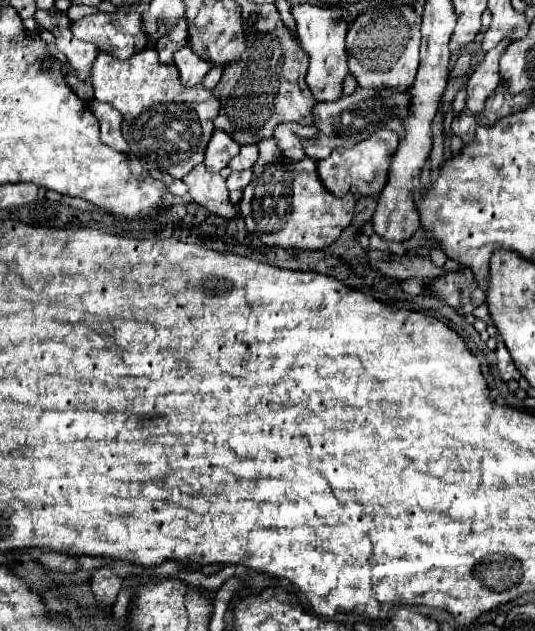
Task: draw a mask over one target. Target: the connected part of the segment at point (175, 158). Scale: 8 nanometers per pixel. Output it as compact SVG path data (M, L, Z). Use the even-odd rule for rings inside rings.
M145 47L125 61L99 53L91 69L91 85L97 101L113 105L123 115L123 137L147 169L159 169L183 179L187 171L203 163L205 147L215 131L213 119L219 113L219 99L201 83L185 87L177 67L159 63L153 47Z

